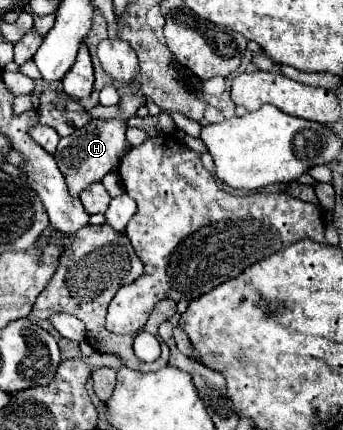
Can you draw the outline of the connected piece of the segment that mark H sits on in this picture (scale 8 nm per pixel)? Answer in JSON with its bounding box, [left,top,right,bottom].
[53,94,145,198]

